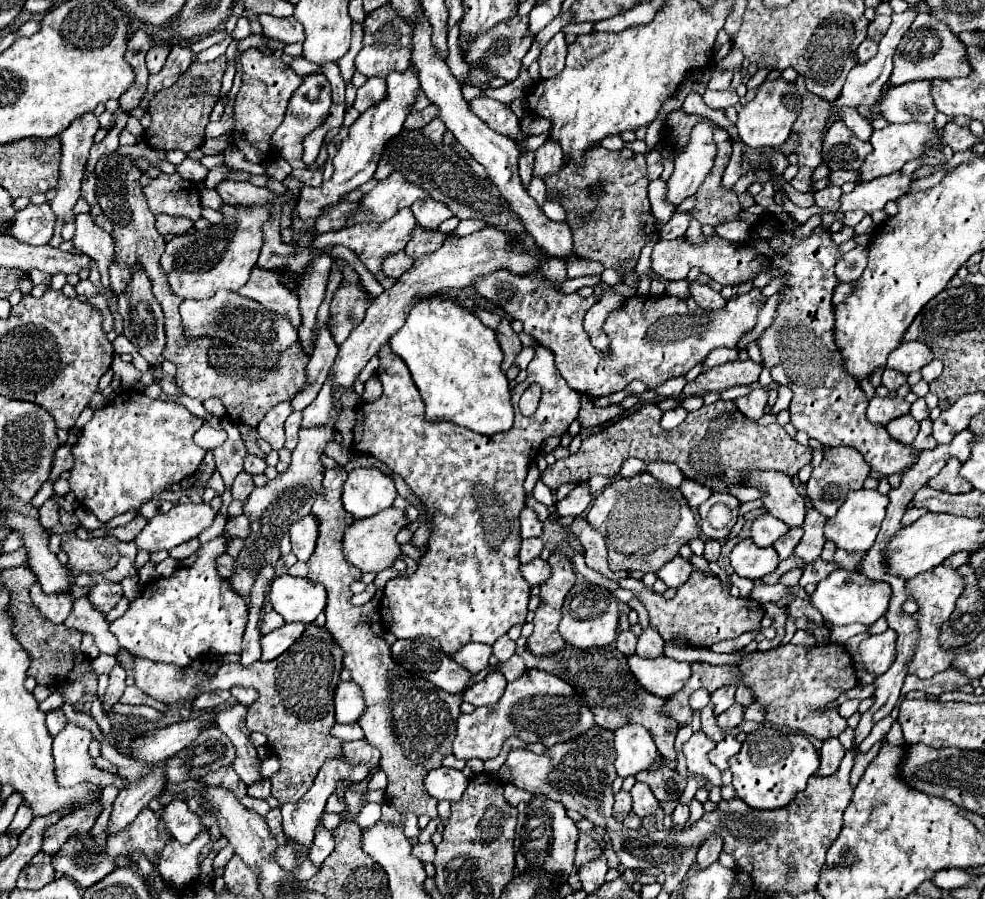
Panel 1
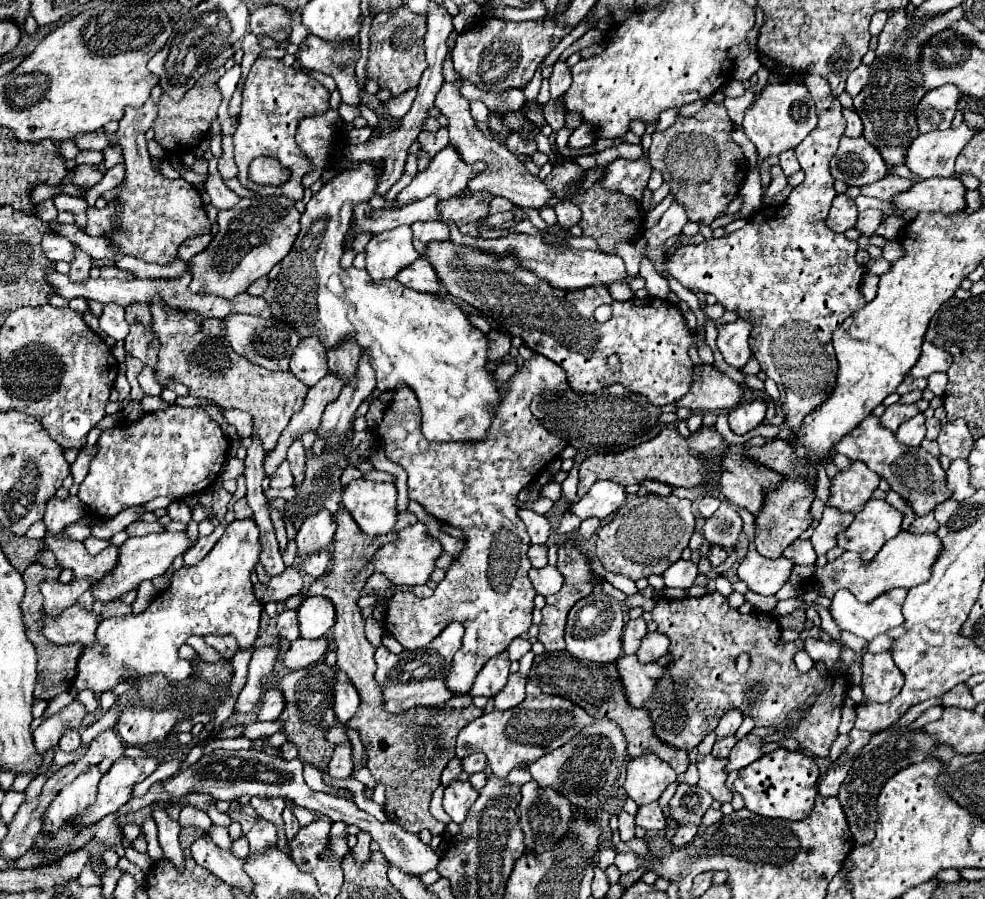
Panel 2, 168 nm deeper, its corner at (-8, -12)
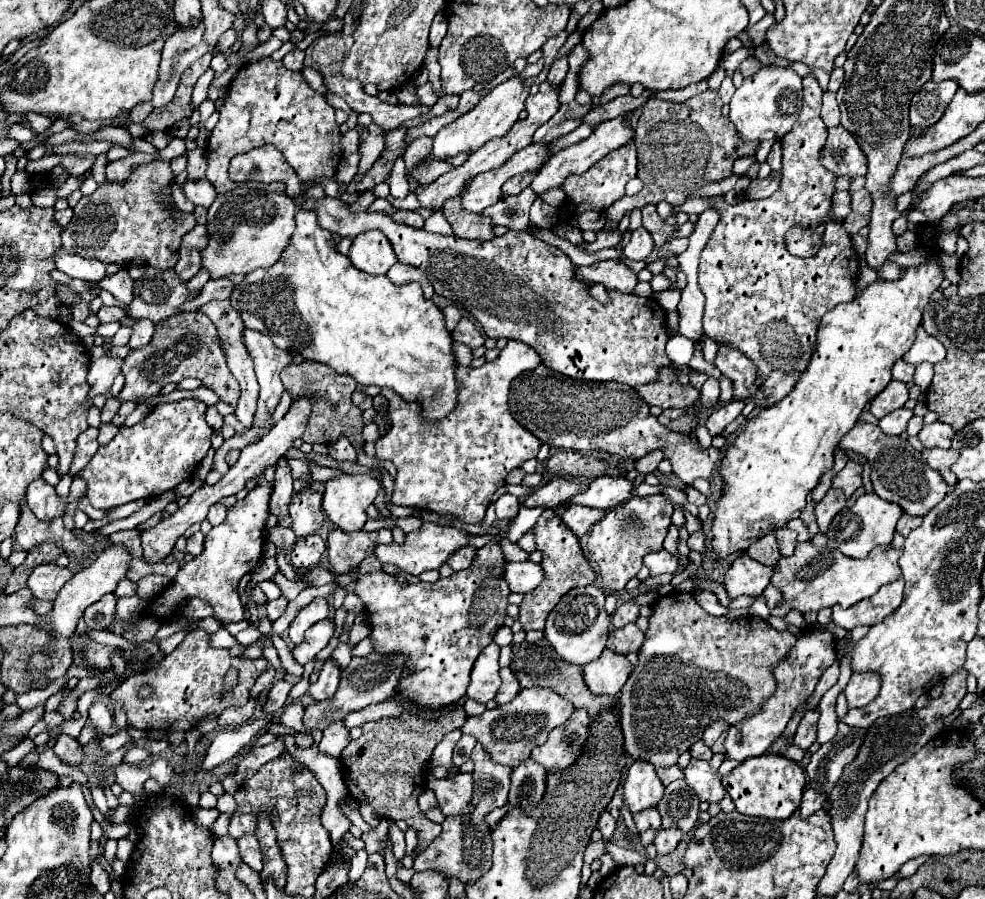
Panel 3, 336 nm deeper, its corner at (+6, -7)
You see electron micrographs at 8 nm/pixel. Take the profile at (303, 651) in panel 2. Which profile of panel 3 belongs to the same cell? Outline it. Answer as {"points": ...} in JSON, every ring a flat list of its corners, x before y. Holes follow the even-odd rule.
{"points":[[325,618,321,622,317,622,315,626,311,626,305,632,305,642,301,646,295,646,293,658,299,664,311,662,329,644,329,640,333,638,333,634,335,634,335,622,333,622,333,618]]}

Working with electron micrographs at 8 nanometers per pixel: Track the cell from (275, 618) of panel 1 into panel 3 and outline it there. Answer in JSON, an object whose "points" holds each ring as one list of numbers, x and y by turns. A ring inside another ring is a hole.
{"points":[[277,598,277,600,271,600,271,602,267,602,267,616,269,616,269,620,271,622,275,622,283,612,285,612,285,608,287,608,287,604,289,604,289,600,287,598]]}

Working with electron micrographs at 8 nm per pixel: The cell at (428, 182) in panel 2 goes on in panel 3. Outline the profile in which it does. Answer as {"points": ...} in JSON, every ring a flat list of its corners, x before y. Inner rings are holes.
{"points":[[513,76,513,78,505,80,503,84,495,86,489,96,481,98,473,110,469,110,465,116,461,116,453,124,441,128,439,134,435,136,431,158,445,160,459,152,473,152,473,150,479,150,485,142,505,136,511,130,511,126,519,120,521,110,525,110,525,100,529,96,529,88,525,88,523,82,525,82,525,78,521,78,521,76]]}

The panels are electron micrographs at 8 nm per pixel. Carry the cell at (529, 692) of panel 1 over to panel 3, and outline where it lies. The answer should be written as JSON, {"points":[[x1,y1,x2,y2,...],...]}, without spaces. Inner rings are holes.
{"points":[[529,688,521,690,519,696,495,710,485,710,479,716,471,716,465,720,461,732,471,734,477,738,477,742,491,754,493,762,505,764,505,766,519,766,525,758,529,758,531,750,547,740,547,734,555,728,561,726,571,714,573,706,569,700,561,698,553,690,547,688]]}

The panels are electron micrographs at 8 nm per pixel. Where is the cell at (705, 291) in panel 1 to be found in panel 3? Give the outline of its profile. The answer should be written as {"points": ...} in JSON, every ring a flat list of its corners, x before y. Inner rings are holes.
{"points":[[727,346,719,348,715,366,719,368,719,372,723,376,727,376,733,382,733,386,735,386,733,398,737,398,737,400,753,398,755,392,759,390,759,386,755,384,755,380,759,378,759,370,739,350,733,350]]}

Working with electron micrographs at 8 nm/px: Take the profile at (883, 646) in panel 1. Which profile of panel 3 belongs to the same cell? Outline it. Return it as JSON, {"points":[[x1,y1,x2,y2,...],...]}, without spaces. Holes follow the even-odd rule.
{"points":[[853,674,847,688,845,688,845,698,849,708,863,708,867,706,875,696,881,680,877,674]]}

